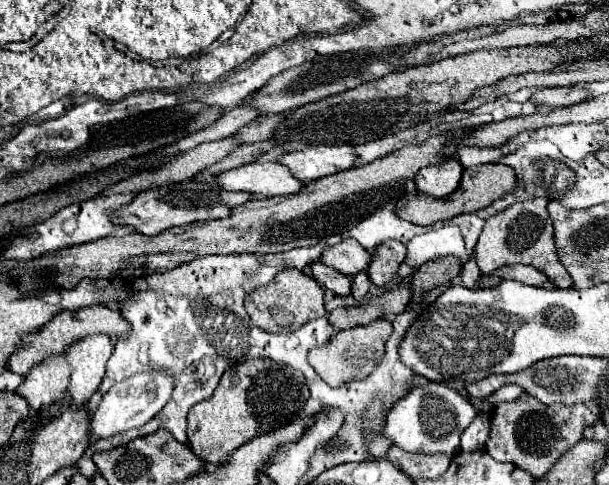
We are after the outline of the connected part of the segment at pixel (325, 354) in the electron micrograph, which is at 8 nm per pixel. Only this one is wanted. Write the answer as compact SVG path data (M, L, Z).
M378 318L370 326L358 326L358 328L338 332L324 346L310 350L308 362L316 370L316 374L330 386L342 386L352 380L364 380L366 376L370 376L376 370L376 366L384 358L384 346L392 332L394 332L392 324L382 318Z

